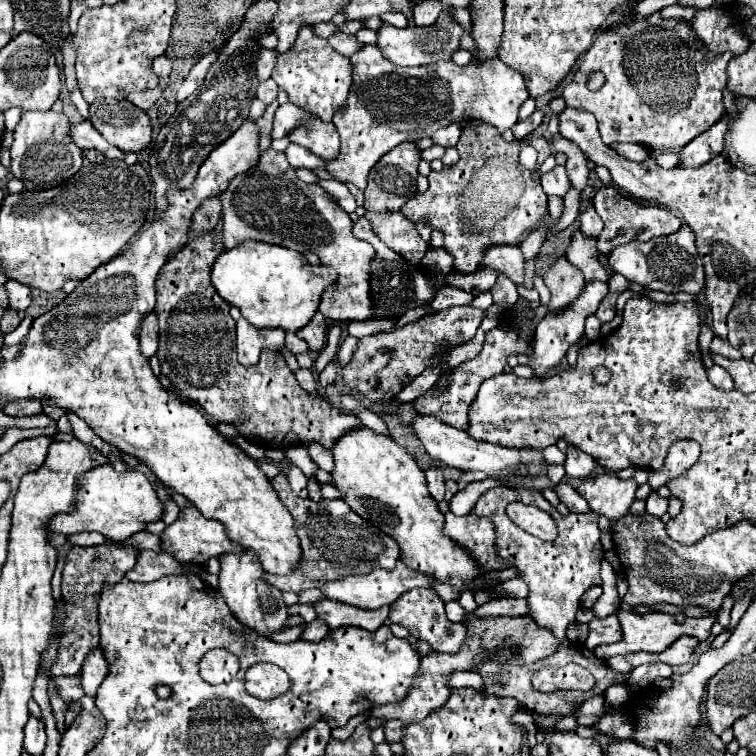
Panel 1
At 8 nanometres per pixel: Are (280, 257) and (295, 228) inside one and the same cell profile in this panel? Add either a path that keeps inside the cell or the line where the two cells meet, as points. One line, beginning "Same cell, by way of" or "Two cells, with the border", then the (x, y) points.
Two cells, with the border (224, 249), (235, 247), (240, 241), (251, 239), (266, 242), (267, 244), (284, 246), (304, 254)

